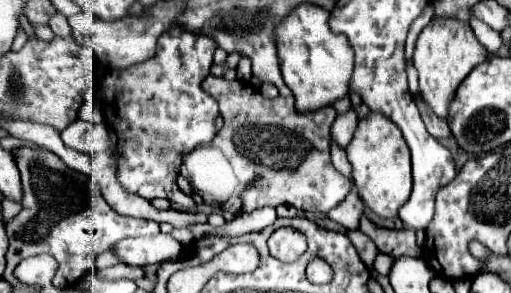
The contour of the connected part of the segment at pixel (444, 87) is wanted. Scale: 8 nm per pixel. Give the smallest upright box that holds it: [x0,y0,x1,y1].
[413,17,489,117]

